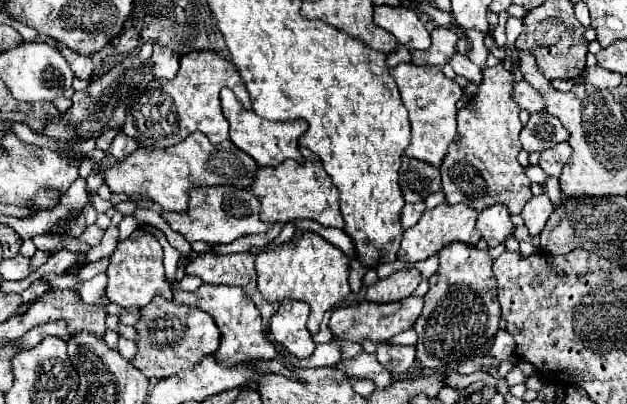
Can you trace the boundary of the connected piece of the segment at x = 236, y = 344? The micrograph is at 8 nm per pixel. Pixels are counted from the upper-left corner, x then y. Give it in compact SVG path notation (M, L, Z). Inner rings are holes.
M204 283L203 287L193 293L173 287L173 301L181 303L181 305L189 305L189 307L199 307L215 319L215 325L221 331L221 345L215 351L215 359L217 359L217 363L223 363L223 367L237 367L243 363L257 363L257 361L271 361L271 359L285 363L283 355L275 349L275 341L271 341L267 337L269 329L263 327L259 309L243 293L241 287Z

